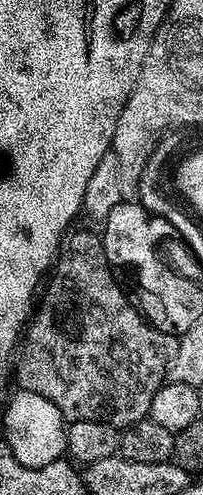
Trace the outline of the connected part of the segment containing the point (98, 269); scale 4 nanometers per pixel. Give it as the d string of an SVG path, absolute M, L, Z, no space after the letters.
M76 229L74 232L66 235L65 241L59 251L59 256L55 260L55 265L49 274L49 281L46 283L47 295L42 295L33 317L25 330L25 337L21 342L21 351L23 355L17 358L17 378L19 374L18 385L29 392L37 392L37 396L45 396L45 400L53 400L57 408L63 413L64 419L71 422L80 422L81 420L101 420L108 422L120 428L135 426L144 421L150 415L153 396L163 387L164 382L168 381L167 370L177 356L179 347L179 338L174 334L166 334L158 328L151 325L142 314L139 313L139 307L129 297L128 291L115 279L116 271L113 269L111 261L105 256L103 239L98 233L90 234L87 230Z

